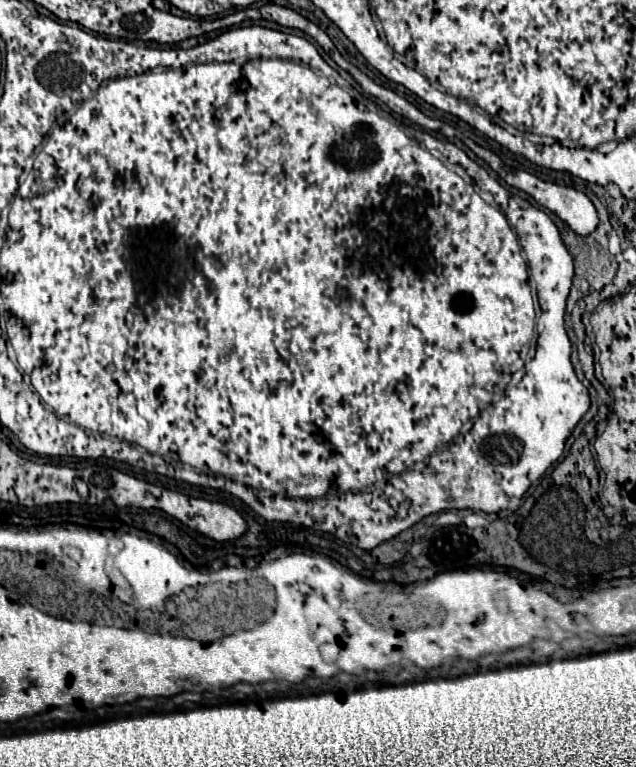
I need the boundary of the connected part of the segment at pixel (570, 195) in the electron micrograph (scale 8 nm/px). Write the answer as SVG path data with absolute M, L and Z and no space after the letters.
M474 144L474 154L480 156L480 158L482 158L494 172L498 172L510 186L514 186L514 188L530 194L540 206L544 206L544 208L548 208L550 212L554 212L554 214L556 214L560 220L564 220L576 234L588 236L588 234L592 234L592 232L598 228L598 222L600 222L600 220L598 220L598 212L596 212L594 204L590 202L590 198L588 198L586 194L582 194L582 192L578 192L578 190L574 190L574 188L568 188L568 186L558 186L558 184L554 184L554 182L542 182L540 178L536 178L536 176L528 174L528 172L512 172L512 170L506 170L504 164L500 162L500 158L498 158L496 154L492 154L490 150L484 150L484 148L480 148L480 146L476 146L476 144Z

